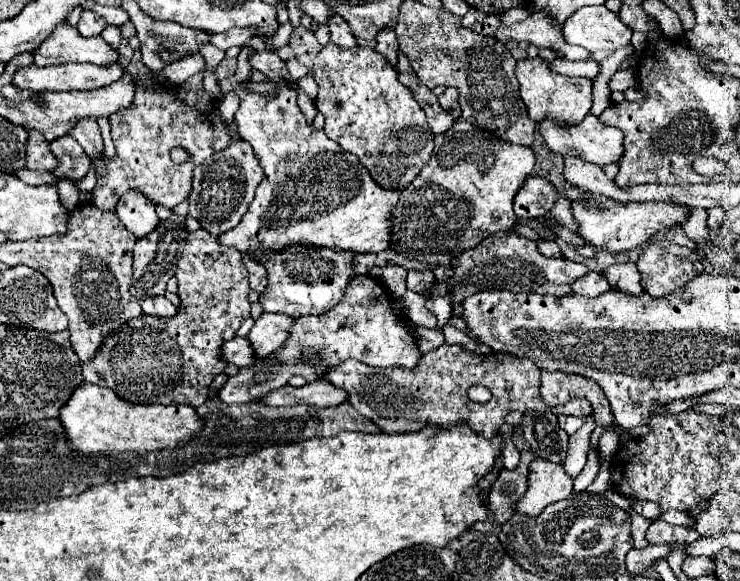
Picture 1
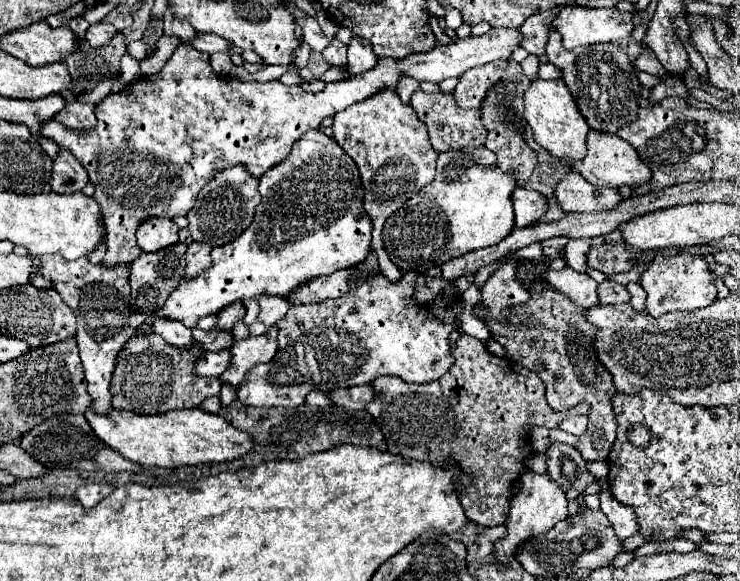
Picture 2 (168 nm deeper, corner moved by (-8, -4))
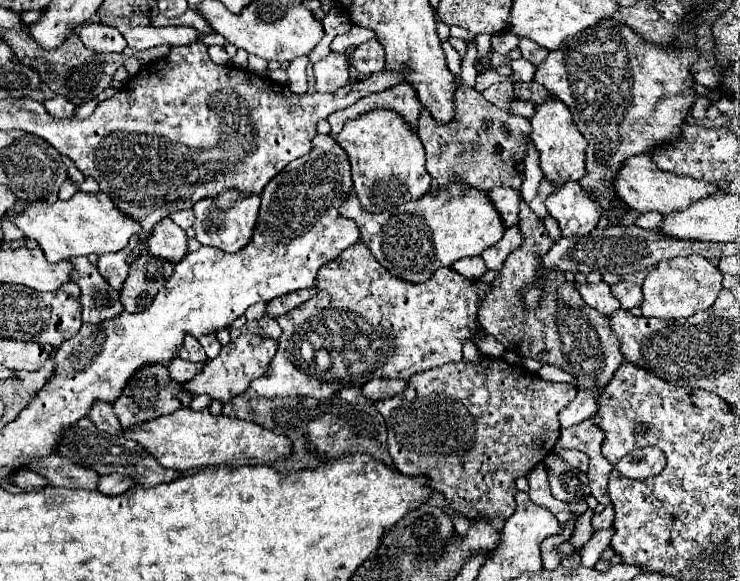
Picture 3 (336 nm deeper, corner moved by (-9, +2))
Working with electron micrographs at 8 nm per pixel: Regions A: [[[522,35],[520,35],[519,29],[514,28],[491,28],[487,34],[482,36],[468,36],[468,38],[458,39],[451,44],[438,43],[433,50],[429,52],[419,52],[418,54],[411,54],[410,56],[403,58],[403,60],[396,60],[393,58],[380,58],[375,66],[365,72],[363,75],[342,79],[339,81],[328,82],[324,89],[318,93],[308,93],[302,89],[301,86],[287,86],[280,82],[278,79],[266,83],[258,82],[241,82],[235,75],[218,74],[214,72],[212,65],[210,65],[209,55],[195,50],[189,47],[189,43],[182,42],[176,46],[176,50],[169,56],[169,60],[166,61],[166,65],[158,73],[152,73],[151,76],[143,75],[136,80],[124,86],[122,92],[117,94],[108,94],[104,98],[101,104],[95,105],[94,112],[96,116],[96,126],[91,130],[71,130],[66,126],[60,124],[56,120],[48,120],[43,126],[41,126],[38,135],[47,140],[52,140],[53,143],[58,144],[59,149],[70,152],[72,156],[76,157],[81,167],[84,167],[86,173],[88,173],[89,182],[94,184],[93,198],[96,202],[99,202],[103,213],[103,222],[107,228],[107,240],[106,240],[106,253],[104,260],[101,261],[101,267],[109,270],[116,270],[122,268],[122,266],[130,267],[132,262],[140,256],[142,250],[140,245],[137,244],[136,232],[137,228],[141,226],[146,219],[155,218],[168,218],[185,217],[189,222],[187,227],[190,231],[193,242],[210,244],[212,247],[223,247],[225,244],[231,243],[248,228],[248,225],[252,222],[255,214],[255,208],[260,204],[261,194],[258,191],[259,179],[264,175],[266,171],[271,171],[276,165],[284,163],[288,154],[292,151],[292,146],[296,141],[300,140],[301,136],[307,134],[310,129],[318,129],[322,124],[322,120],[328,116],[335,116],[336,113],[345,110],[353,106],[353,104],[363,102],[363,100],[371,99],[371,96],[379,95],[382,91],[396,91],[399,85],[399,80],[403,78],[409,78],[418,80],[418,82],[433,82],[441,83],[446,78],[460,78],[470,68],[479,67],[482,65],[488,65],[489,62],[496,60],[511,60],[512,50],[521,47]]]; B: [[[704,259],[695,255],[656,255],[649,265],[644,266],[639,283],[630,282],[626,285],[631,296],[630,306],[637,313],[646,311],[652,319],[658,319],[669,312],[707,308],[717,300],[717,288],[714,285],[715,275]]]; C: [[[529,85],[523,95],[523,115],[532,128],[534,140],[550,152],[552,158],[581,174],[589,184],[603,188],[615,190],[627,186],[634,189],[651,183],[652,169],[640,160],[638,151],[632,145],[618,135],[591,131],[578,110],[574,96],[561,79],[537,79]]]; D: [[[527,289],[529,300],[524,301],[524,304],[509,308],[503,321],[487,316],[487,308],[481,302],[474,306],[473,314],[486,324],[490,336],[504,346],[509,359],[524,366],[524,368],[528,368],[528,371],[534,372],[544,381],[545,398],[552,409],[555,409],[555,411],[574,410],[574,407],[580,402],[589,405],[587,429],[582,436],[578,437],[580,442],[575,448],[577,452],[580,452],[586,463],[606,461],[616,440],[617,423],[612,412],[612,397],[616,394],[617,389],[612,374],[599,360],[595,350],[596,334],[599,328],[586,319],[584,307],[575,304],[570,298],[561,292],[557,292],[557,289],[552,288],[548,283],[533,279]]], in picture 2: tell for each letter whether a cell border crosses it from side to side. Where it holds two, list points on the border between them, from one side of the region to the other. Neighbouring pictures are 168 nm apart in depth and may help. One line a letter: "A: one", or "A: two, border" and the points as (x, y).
A: two, border (258, 180), (240, 165), (219, 171), (198, 193), (185, 217)
B: two, border (639, 282), (644, 290), (645, 310)
C: two, border (590, 131), (586, 134), (585, 156), (579, 159), (572, 168)
D: one

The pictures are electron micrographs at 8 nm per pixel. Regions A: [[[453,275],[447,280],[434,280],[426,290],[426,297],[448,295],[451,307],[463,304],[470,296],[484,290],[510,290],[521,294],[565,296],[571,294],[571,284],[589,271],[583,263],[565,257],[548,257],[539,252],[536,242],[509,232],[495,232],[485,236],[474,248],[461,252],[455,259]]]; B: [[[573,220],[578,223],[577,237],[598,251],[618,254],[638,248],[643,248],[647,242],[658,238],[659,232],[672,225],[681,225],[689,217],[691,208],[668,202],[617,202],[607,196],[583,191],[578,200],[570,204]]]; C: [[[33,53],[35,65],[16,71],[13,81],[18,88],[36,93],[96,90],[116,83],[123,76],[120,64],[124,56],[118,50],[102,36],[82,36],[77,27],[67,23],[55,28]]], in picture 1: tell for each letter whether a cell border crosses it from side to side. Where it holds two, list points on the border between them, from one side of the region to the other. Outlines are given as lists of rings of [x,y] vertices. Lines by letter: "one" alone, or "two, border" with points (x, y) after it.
A: one
B: one
C: two, border (34, 65), (47, 66), (69, 62), (89, 62), (100, 65), (117, 63), (119, 65)

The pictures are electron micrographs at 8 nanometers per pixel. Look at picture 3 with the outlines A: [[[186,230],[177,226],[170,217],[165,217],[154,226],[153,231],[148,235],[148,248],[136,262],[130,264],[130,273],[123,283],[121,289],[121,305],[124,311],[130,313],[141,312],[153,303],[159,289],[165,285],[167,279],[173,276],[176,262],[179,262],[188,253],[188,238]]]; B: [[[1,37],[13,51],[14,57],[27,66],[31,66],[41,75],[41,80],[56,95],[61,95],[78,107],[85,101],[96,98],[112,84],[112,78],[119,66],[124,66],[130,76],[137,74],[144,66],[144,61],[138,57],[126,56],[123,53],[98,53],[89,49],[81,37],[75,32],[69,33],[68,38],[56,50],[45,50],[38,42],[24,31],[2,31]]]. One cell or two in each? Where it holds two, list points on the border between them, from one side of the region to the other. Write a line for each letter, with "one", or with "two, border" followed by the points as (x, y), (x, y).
A: two, border (146, 251), (154, 256), (163, 257), (175, 263)
B: one

